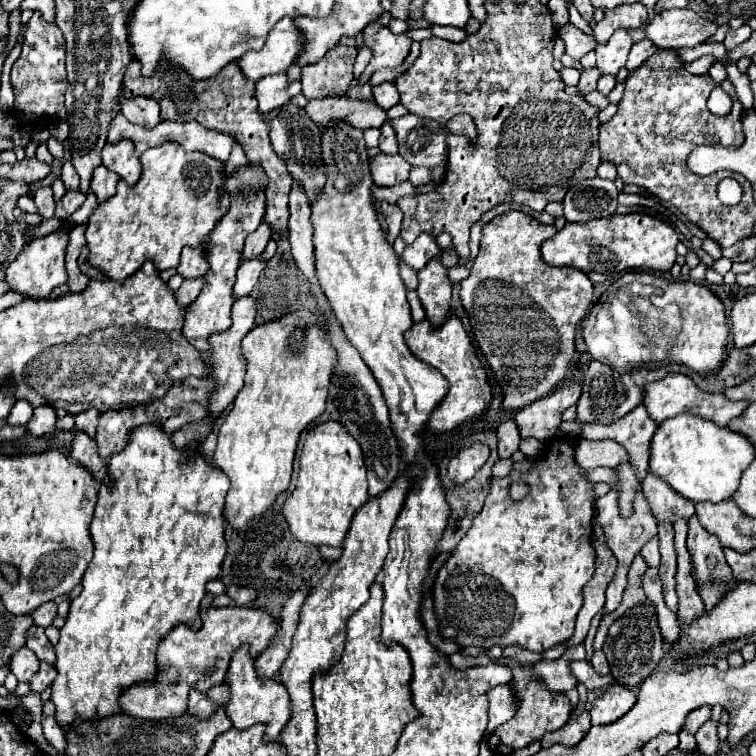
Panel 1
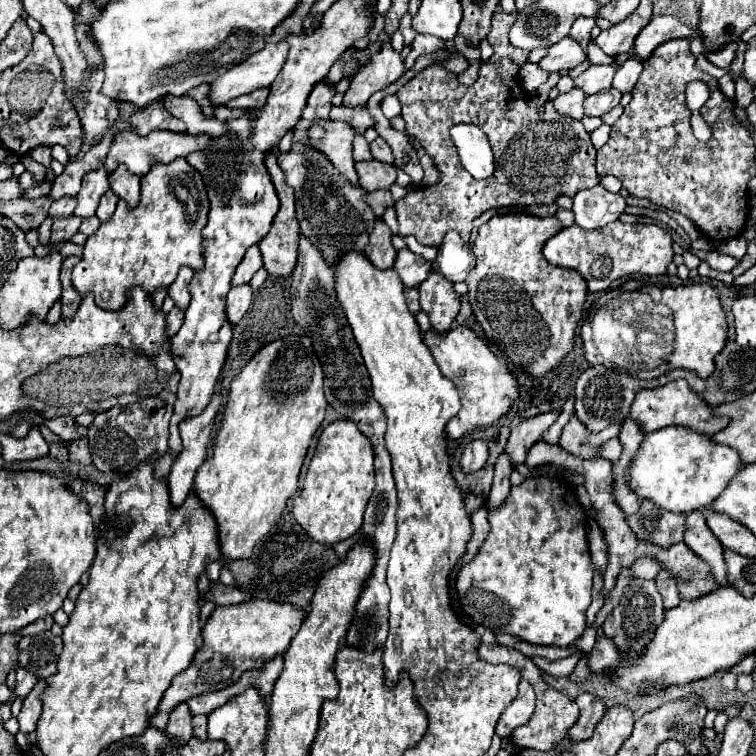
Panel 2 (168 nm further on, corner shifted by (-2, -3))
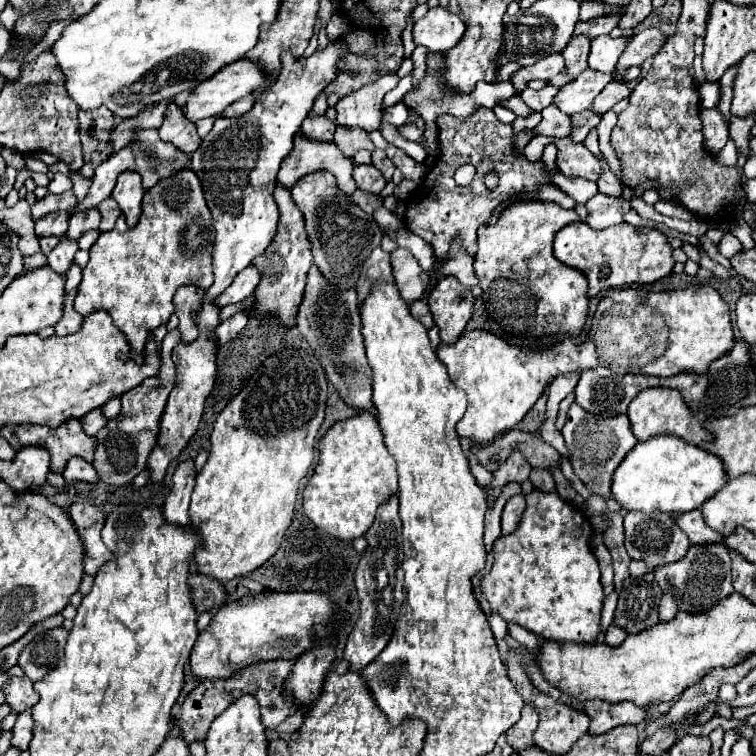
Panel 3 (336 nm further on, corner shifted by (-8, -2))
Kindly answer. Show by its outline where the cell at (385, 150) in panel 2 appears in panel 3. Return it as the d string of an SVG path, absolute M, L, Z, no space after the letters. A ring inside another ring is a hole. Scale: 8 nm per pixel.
M374 148L374 152L372 152L372 164L374 164L388 180L392 178L392 172L396 170L394 162L390 162L390 158L386 156L386 152L380 150L380 148Z

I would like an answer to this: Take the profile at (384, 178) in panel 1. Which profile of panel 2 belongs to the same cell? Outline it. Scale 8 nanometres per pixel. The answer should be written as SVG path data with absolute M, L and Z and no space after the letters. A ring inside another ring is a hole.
M380 161L356 163L356 173L358 173L358 183L364 191L388 189L396 181L396 167Z

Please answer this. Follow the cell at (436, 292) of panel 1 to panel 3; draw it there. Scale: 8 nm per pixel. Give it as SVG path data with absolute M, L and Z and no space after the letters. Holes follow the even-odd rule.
M444 276L428 294L428 306L434 318L434 324L440 328L442 342L454 342L466 328L474 296L468 286L462 286L454 276Z

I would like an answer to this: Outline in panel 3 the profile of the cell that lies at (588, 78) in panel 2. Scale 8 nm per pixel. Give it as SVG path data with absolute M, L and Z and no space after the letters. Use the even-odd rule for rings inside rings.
M588 68L576 80L566 84L562 88L562 92L558 92L554 102L558 104L558 108L562 108L562 112L572 116L576 112L590 108L594 98L602 92L602 88L610 80L612 80L612 74L604 74L604 72L596 72L596 70Z

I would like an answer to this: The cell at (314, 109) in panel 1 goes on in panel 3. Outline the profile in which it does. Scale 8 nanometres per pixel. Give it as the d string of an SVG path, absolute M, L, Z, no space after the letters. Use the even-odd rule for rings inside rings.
M302 132L296 134L294 148L280 166L278 182L282 182L282 186L286 186L286 188L292 188L294 180L298 180L298 176L304 176L306 172L316 172L322 168L328 168L330 172L334 172L342 192L350 194L358 188L352 178L354 164L350 158L346 158L342 154L338 144L334 140L332 142L312 140L308 136L302 136Z

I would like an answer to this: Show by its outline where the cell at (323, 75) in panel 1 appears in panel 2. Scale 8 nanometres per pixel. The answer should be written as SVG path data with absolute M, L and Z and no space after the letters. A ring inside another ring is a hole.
M326 81L318 83L308 97L308 105L302 113L302 119L310 119L310 121L328 119L328 113L332 109L332 105L330 105L332 97L334 97L334 85L326 83Z

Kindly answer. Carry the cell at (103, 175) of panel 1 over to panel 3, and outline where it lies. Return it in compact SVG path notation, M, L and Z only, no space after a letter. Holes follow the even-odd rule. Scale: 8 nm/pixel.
M106 198L102 204L98 204L98 210L102 214L102 222L98 226L100 232L106 232L106 230L112 230L114 228L114 222L118 220L118 216L122 214L118 204L112 200L112 198Z

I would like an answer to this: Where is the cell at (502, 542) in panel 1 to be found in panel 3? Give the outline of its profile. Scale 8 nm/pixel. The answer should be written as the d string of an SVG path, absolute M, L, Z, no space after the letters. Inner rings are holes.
M532 490L526 494L526 510L518 528L512 534L500 536L494 542L494 566L482 578L482 594L492 606L492 612L500 614L504 620L524 626L538 638L556 642L594 642L600 626L602 610L602 584L598 560L592 552L590 538L594 534L590 518L560 498L558 492Z

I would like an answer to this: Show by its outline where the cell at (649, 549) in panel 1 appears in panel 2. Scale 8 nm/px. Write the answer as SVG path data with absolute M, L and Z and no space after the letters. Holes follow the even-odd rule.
M638 559L630 567L630 571L634 577L640 577L640 579L632 579L630 585L624 587L620 603L614 607L612 615L604 621L602 629L604 629L604 633L608 633L608 637L614 639L618 651L642 653L644 645L648 645L648 641L654 637L656 627L664 621L662 597L658 595L654 581L646 581L646 579L654 579L660 573L660 565L654 559Z

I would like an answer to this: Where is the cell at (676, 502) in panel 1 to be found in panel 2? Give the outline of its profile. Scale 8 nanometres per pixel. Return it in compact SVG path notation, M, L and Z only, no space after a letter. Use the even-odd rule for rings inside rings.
M642 501L640 509L626 521L638 541L658 547L670 547L682 541L686 515L660 509L658 505L652 505L652 501Z

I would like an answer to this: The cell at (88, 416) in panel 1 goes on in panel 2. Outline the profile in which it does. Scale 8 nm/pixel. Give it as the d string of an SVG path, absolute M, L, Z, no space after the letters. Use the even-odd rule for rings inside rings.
M86 437L68 443L68 459L74 461L74 463L80 463L80 465L90 465L90 463L92 463Z

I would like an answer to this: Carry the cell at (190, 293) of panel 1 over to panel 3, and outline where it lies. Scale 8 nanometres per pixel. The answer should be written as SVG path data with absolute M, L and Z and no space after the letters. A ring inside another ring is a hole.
M178 328L170 330L160 344L160 356L162 356L160 374L154 376L154 378L146 378L138 388L126 392L122 396L120 414L116 418L108 420L108 424L96 434L98 446L96 446L96 452L94 452L92 466L96 468L100 480L104 480L112 486L130 484L134 480L134 476L140 474L146 468L148 456L158 442L158 428L160 428L162 412L166 410L168 396L170 396L174 382L176 382L176 366L172 362L172 348L176 344L180 344Z

